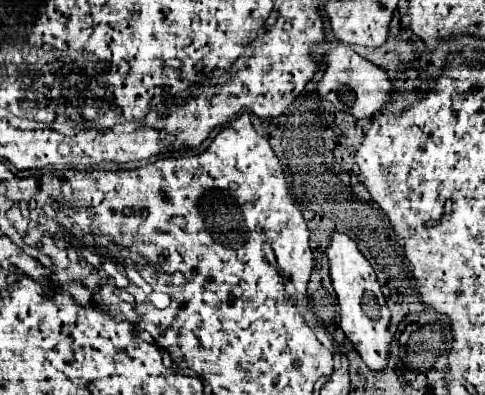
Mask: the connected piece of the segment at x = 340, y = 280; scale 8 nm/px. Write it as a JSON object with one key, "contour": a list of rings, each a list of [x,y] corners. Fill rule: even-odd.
{"contour":[[[332,232],[330,246],[328,246],[326,254],[330,258],[330,278],[332,278],[334,290],[338,294],[338,306],[340,306],[340,316],[342,316],[340,326],[342,326],[346,338],[356,348],[356,352],[366,362],[366,366],[370,370],[374,370],[374,372],[382,372],[386,368],[386,364],[388,364],[388,358],[390,358],[390,342],[392,342],[392,336],[388,332],[390,310],[386,306],[384,294],[382,294],[380,284],[376,280],[374,268],[360,254],[360,250],[356,248],[356,242],[352,242],[346,234],[340,234],[340,232]],[[366,294],[370,294],[370,296],[376,298],[376,302],[380,306],[380,318],[370,318],[362,310],[362,296],[366,296]]]}

